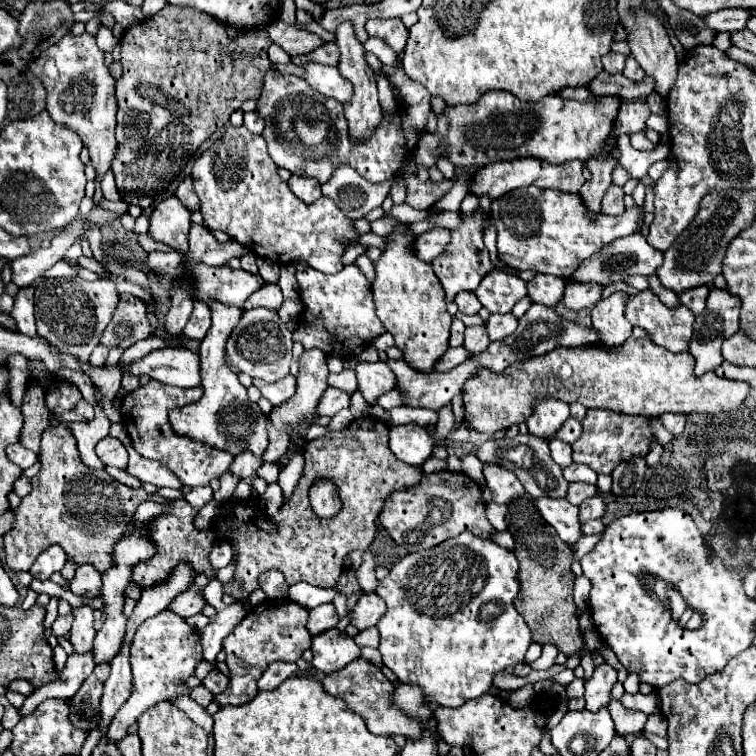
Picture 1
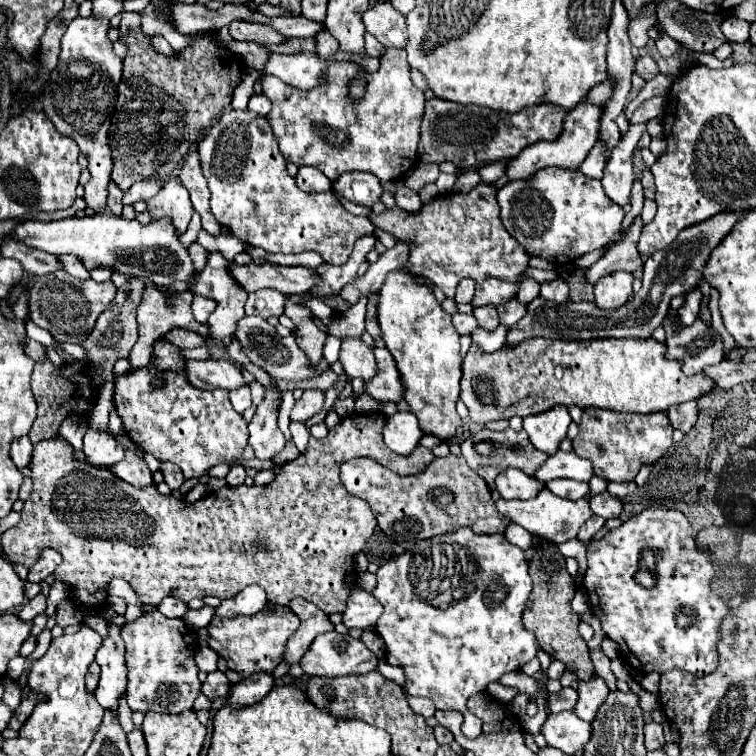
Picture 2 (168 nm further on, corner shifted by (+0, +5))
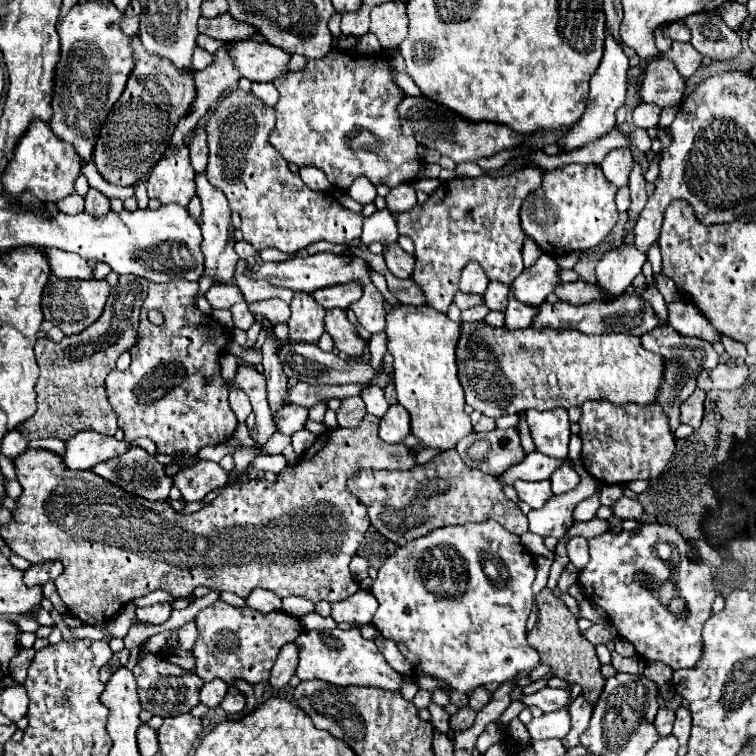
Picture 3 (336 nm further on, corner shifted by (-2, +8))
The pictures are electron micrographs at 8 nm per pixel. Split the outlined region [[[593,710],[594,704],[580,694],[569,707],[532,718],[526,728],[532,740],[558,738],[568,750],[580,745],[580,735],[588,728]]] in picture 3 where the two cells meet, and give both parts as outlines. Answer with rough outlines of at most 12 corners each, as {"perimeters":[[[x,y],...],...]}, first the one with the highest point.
{"perimeters":[[[578,695],[567,707],[571,725],[562,744],[567,750],[580,745],[594,704]],[[567,708],[548,712],[526,724],[532,740],[567,735]]]}

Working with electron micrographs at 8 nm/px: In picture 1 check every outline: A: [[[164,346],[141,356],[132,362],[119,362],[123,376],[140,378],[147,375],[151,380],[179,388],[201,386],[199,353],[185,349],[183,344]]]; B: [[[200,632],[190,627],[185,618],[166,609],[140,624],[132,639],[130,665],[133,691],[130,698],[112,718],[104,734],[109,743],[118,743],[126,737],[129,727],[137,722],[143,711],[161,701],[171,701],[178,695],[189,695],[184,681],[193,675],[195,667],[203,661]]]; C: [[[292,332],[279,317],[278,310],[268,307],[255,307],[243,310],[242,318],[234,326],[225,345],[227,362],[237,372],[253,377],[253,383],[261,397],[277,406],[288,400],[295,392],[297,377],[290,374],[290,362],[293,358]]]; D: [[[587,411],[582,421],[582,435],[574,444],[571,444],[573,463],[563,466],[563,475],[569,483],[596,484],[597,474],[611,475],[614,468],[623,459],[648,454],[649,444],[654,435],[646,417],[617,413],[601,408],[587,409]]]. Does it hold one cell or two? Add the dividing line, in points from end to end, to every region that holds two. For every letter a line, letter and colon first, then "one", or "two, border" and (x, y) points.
A: one
B: one
C: two, border (289, 374), (271, 382), (259, 377), (254, 378)
D: two, border (573, 463), (582, 463), (596, 474)

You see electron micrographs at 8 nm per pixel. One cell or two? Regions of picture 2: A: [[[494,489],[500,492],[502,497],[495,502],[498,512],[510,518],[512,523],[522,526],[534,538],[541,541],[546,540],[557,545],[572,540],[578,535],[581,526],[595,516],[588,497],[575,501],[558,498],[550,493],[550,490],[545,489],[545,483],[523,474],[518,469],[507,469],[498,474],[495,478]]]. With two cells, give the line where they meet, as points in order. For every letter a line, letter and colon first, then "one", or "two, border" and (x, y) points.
A: two, border (544, 489), (530, 499), (502, 498)

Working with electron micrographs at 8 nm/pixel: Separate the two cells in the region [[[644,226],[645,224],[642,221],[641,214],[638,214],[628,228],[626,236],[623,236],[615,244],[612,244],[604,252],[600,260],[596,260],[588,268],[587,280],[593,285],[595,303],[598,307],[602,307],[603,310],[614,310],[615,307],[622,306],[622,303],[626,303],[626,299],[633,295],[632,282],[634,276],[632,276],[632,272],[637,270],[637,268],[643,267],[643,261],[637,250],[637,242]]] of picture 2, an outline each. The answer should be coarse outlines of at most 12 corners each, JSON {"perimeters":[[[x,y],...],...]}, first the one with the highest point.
{"perimeters":[[[638,214],[626,236],[588,268],[592,285],[619,270],[643,267],[637,242],[643,227]],[[619,270],[593,285],[603,310],[622,306],[633,295],[632,272]]]}

